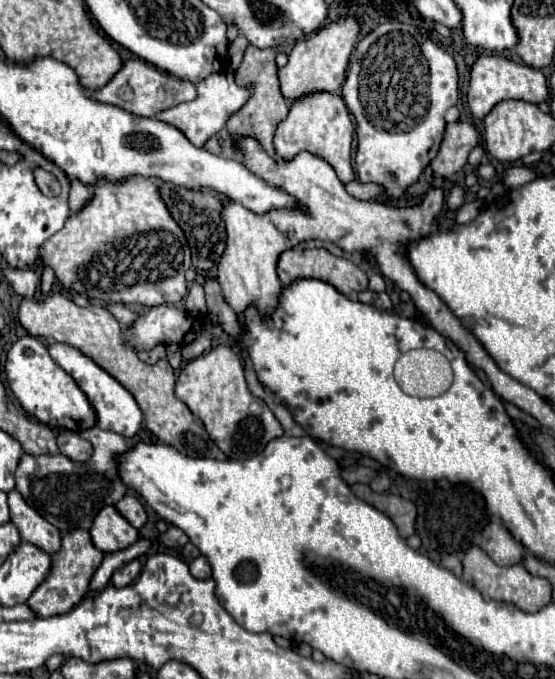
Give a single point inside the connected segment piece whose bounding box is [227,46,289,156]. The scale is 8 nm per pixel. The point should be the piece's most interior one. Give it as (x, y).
(266, 106)

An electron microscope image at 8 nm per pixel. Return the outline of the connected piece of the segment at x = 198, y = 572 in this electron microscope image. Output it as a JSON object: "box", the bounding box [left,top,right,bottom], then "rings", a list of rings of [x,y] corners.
{"box":[189,556,211,578],"rings":[[[199,556],[195,558],[191,564],[189,564],[189,570],[195,578],[211,578],[211,566],[207,564],[207,558],[205,556]]]}

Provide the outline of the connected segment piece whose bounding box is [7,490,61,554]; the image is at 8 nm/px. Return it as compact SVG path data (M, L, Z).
M11 490L7 494L7 504L11 512L11 522L17 526L23 542L35 544L47 554L55 554L59 550L59 530L53 524L49 524L43 516L39 516L17 490Z

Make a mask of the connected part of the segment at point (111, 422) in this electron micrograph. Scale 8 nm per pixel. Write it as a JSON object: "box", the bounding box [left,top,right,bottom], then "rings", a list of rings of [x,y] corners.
{"box":[49,342,141,436],"rings":[[[51,342],[49,344],[49,354],[55,362],[59,362],[61,368],[65,368],[75,378],[79,388],[87,394],[89,402],[95,408],[99,428],[107,428],[107,430],[119,432],[123,436],[133,436],[139,430],[139,426],[141,426],[141,408],[137,406],[133,394],[125,386],[121,386],[107,370],[103,370],[97,362],[93,362],[89,356],[85,356],[75,346],[69,346],[69,344],[63,344],[63,342]]]}

